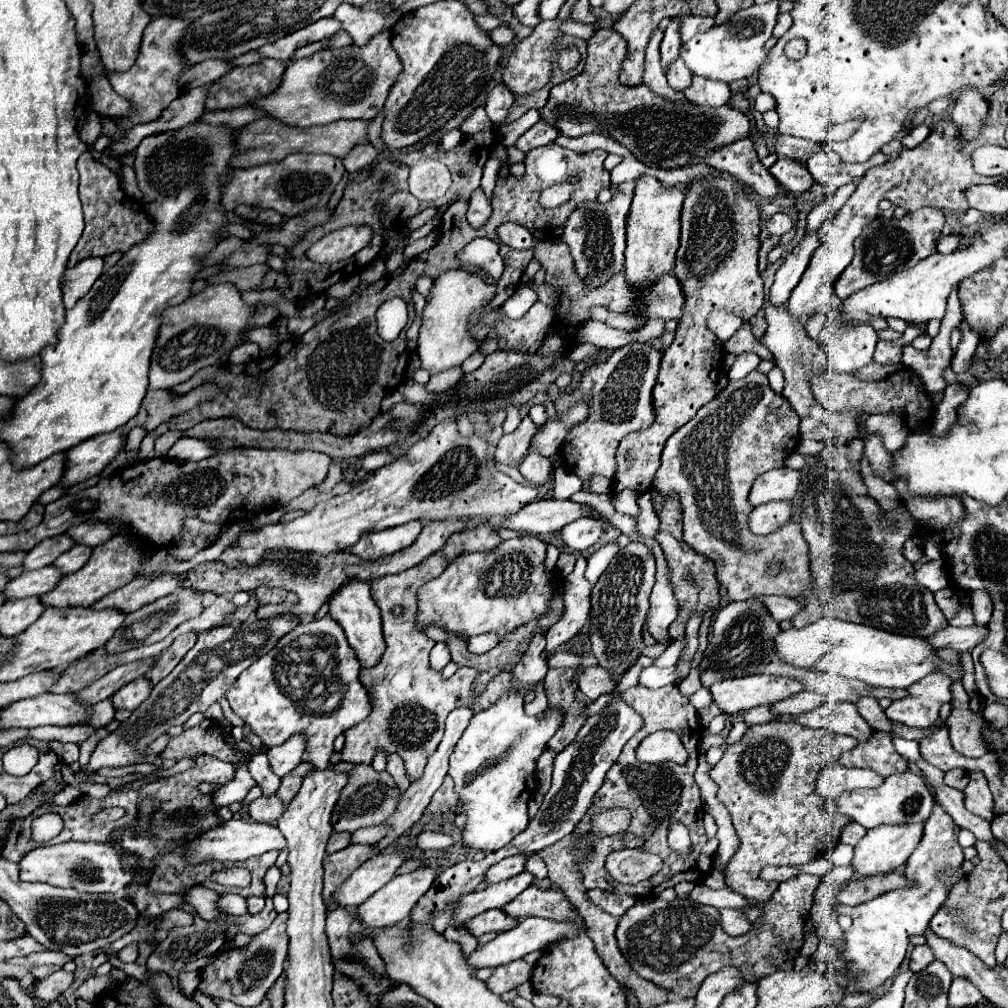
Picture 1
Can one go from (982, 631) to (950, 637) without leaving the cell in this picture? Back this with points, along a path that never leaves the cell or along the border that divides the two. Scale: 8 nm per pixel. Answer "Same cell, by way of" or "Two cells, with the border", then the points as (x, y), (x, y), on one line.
Same cell, by way of (966, 635)

